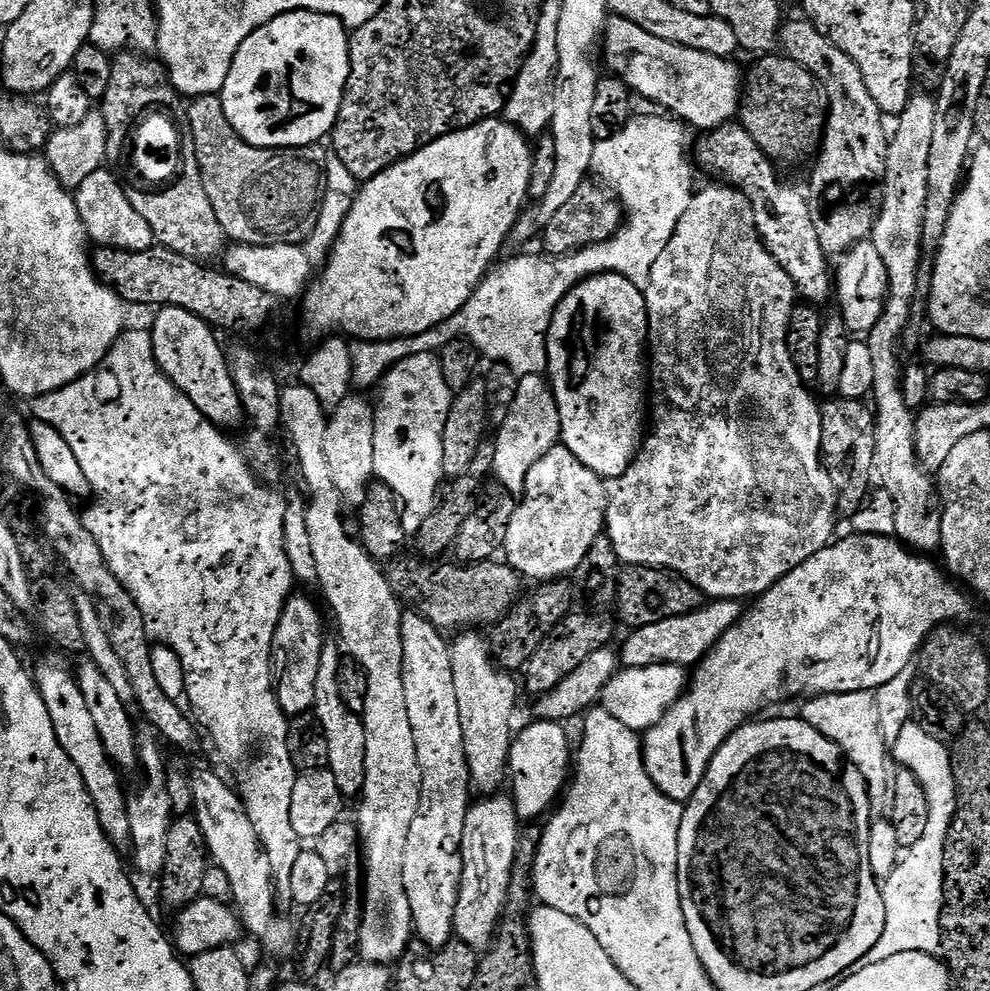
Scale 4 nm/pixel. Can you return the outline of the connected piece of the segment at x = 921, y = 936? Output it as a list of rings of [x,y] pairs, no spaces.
[[[911,720],[900,730],[892,748],[892,758],[918,778],[930,806],[930,819],[926,822],[925,833],[905,851],[890,878],[883,883],[881,892],[886,908],[886,924],[882,936],[858,960],[853,971],[864,970],[866,966],[886,961],[896,954],[918,952],[932,955],[932,948],[938,940],[936,914],[940,908],[940,848],[948,840],[949,826],[956,812],[951,751],[939,737],[930,735],[921,723]]]

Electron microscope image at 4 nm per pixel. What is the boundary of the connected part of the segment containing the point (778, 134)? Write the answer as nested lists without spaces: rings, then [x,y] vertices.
[[[764,54],[742,80],[742,95],[740,98],[739,123],[758,142],[758,146],[764,151],[769,160],[777,165],[800,164],[808,155],[821,147],[826,123],[826,96],[817,79],[808,71],[807,67],[799,64],[783,54]]]

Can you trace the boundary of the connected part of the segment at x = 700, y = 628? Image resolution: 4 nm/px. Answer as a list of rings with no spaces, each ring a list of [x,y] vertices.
[[[739,599],[712,600],[709,608],[701,606],[690,614],[666,618],[650,626],[631,629],[627,633],[624,645],[618,648],[619,663],[624,668],[645,668],[659,664],[699,665],[708,651],[722,638],[722,634],[726,634],[726,630],[730,630],[740,620],[740,604]]]

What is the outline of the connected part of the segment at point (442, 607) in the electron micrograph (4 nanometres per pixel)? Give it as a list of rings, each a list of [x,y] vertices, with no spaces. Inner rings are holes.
[[[404,558],[393,559],[387,565],[389,586],[395,590],[397,597],[405,601],[408,599],[413,609],[441,630],[480,630],[483,629],[483,624],[495,626],[513,608],[521,595],[521,577],[507,562],[496,564],[497,561],[491,559],[480,564],[424,562],[424,565],[420,565],[402,559]]]

